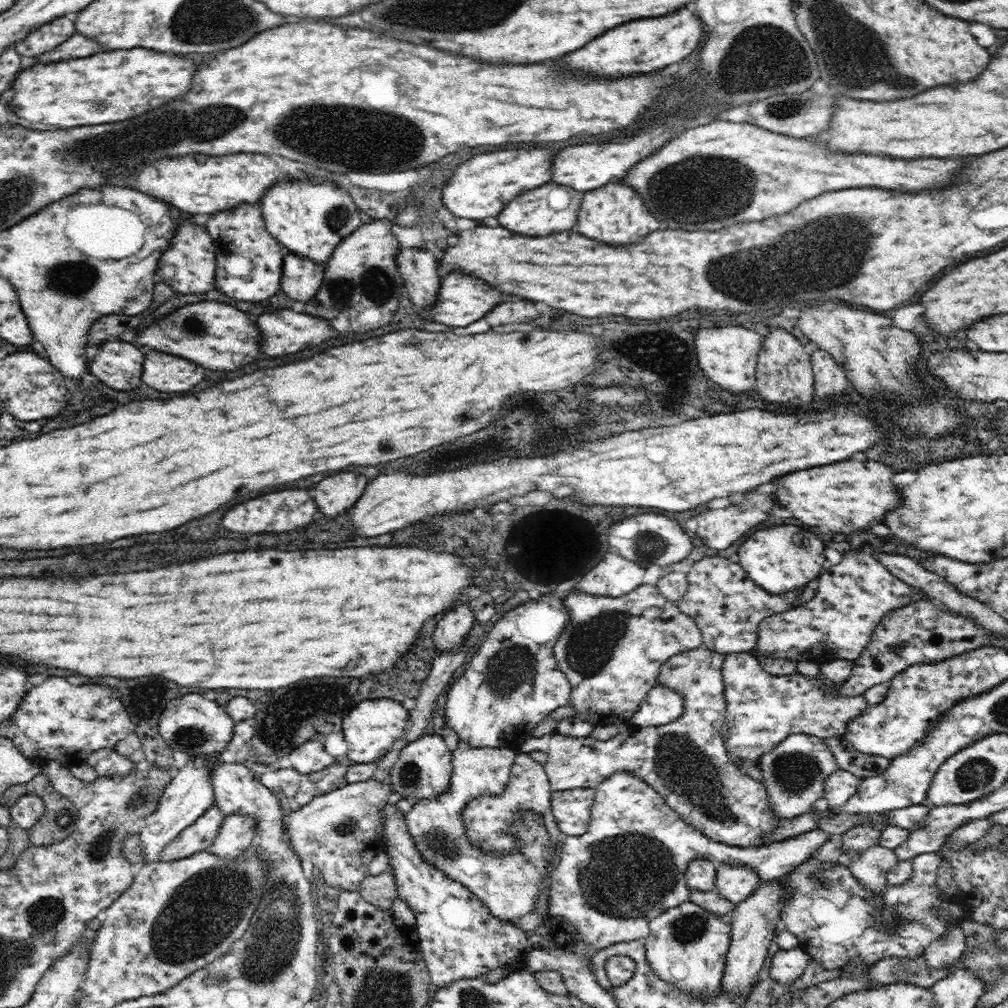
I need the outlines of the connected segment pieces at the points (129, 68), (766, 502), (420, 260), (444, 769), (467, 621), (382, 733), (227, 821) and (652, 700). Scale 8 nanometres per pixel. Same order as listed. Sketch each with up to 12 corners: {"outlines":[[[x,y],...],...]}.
{"outlines":[[[114,50],[14,76],[14,116],[120,122],[186,94],[196,64]],[[748,492],[742,504],[706,510],[697,536],[728,549],[764,522],[774,494]],[[400,246],[397,264],[422,314],[440,290],[430,250]],[[443,735],[406,744],[392,791],[413,805],[448,791],[452,751]],[[456,606],[436,624],[438,652],[459,650],[474,626],[468,606]],[[396,700],[360,702],[342,727],[348,758],[378,761],[404,736]],[[225,817],[211,853],[239,861],[254,843],[254,817]],[[657,682],[630,724],[664,726],[680,719],[681,694]]]}

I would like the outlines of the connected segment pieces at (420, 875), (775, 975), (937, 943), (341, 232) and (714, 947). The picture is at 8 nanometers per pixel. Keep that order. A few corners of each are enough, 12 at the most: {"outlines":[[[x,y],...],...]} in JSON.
{"outlines":[[[390,798],[384,851],[431,984],[522,972],[528,933],[422,860]],[[800,947],[778,948],[769,976],[792,984],[802,976],[810,955]],[[960,924],[930,943],[930,968],[952,964],[967,950]],[[334,182],[274,184],[260,204],[267,231],[326,264],[362,224]],[[688,900],[650,920],[645,957],[704,1002],[719,990],[732,933]]]}

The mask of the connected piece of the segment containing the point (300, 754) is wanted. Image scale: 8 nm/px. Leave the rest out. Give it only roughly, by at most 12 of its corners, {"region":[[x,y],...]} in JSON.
{"region":[[306,741],[289,754],[302,775],[336,762],[320,741]]}

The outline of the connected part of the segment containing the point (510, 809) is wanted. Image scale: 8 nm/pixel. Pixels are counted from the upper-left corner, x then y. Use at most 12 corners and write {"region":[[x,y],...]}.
{"region":[[517,753],[502,796],[463,810],[466,836],[485,852],[520,848],[514,818],[551,810],[545,766]]}

